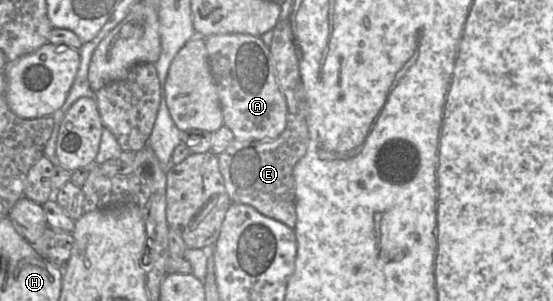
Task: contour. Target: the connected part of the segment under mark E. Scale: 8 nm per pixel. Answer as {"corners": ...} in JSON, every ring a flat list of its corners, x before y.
{"corners":[[278,21,276,26,273,29,273,38,271,41,271,44,269,46,270,52,272,54,273,58,273,66,275,68,275,75,276,80,280,86,280,89,286,99,287,103,287,123,284,131,276,138,276,139,270,139,270,140,238,140,235,138,235,140,218,156,219,161,219,169,221,174,224,177,225,180,225,188,227,190,227,193,232,201,232,203,241,203,241,204,247,204,254,207,257,211,259,211,261,214,276,219,287,226,295,229,296,228,296,222,297,222,297,206,296,206,296,177,297,177,297,165,299,162,305,157,306,153,308,152,309,147,309,126,307,122,307,101,306,101,306,94,305,94,305,88,303,79,301,77,301,71,300,71,300,64,297,58,296,48,293,41,293,36,291,32,291,27,289,21]]}

